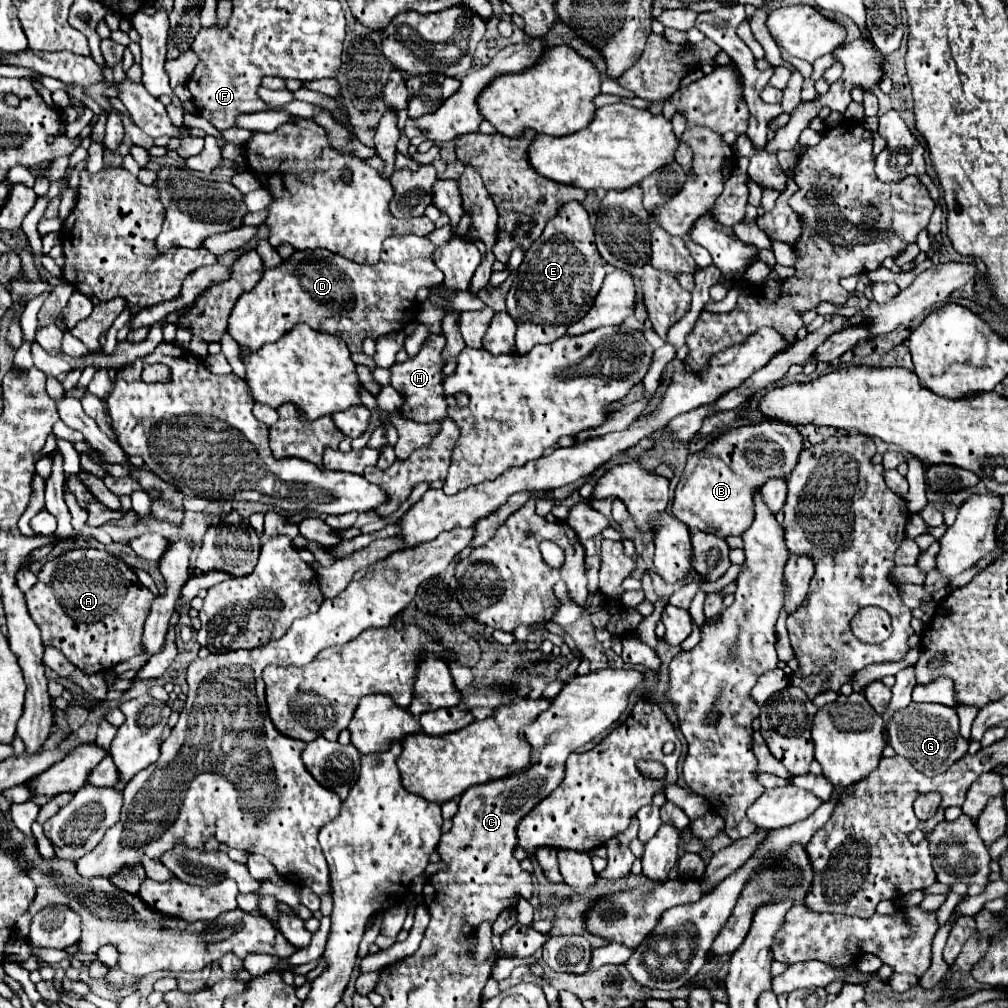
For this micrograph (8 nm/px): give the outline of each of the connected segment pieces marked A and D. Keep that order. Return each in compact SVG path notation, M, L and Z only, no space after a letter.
M72 549L44 563L42 571L38 573L38 581L26 593L26 599L28 611L42 631L44 647L56 647L72 665L92 675L140 653L142 625L150 613L154 595L138 581L130 567L112 553L98 549Z
M404 235L404 237L388 237L384 241L384 261L374 265L360 265L350 259L344 259L326 249L314 251L294 251L294 255L282 261L274 269L264 269L260 283L238 297L234 311L232 311L232 327L228 323L230 335L238 341L244 353L260 349L264 343L272 343L280 339L286 331L290 331L296 323L308 323L316 331L338 335L346 341L352 353L362 351L362 339L378 339L380 335L388 335L392 331L402 331L402 327L412 319L416 307L416 291L418 287L430 287L444 281L442 271L432 263L432 251L436 247L418 235Z

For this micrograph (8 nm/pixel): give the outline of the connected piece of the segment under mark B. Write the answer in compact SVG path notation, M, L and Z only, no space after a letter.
M770 419L722 431L702 451L688 455L684 473L674 493L674 517L686 523L692 531L712 531L724 539L728 535L742 535L754 519L756 491L768 479L786 479L786 475L796 467L802 449L804 439L796 427L790 425L788 451L788 425Z

